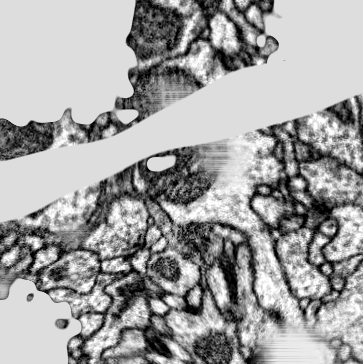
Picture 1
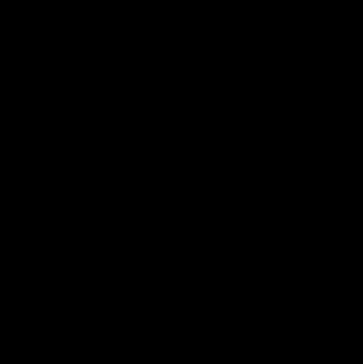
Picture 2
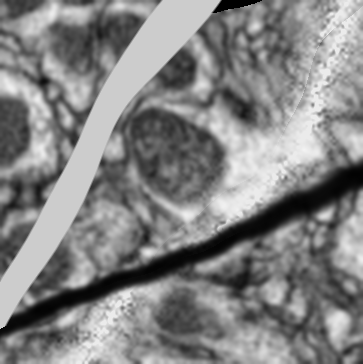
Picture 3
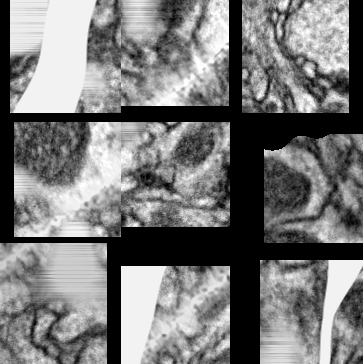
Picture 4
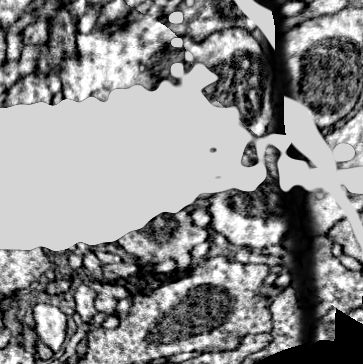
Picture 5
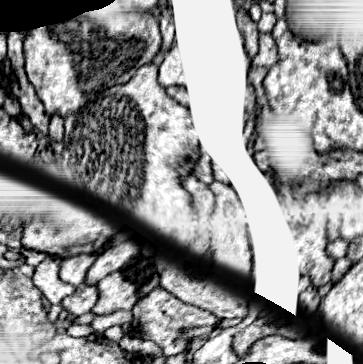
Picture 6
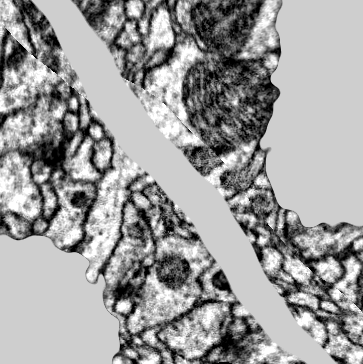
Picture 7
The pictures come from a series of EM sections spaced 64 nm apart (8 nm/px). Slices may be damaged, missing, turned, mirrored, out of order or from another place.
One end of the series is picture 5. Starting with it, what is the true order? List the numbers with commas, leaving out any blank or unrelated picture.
5, 3, 4, 1, 7, 6

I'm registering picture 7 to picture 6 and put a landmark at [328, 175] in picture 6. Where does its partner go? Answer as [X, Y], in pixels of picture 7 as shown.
[29, 147]

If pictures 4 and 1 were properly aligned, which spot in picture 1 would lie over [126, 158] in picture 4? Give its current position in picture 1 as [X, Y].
[141, 319]

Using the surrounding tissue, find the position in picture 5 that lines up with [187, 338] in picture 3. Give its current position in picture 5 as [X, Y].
[195, 340]

